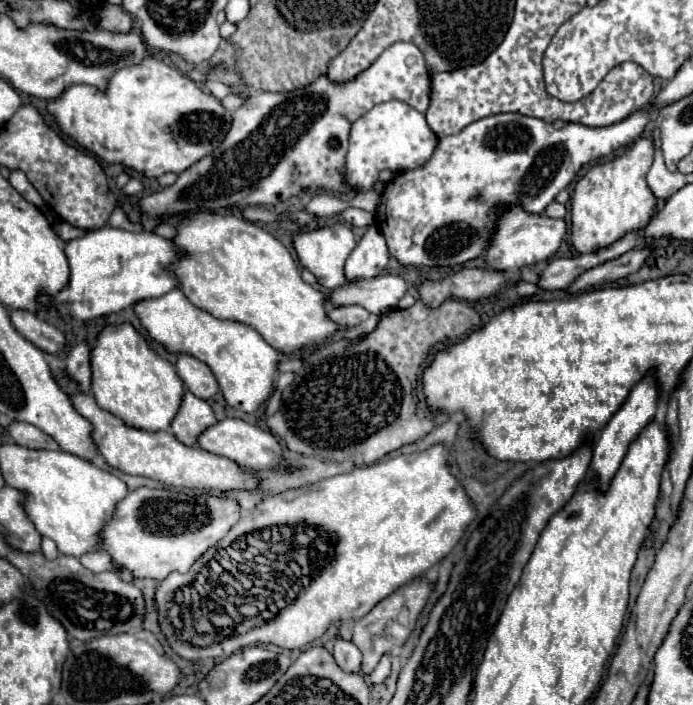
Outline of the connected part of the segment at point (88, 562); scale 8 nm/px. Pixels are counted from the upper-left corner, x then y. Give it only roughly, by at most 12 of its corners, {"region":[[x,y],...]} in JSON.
{"region":[[104,550],[86,552],[80,562],[90,572],[114,570]]}

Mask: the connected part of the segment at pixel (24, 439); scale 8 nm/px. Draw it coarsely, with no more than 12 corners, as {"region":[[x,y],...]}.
{"region":[[10,422],[6,432],[20,446],[58,450],[54,438],[32,424]]}

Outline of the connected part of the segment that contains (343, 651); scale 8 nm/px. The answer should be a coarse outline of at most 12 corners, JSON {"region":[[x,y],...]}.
{"region":[[336,638],[334,658],[344,672],[360,672],[362,654]]}

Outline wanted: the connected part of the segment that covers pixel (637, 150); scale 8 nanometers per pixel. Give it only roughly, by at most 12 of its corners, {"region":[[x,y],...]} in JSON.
{"region":[[652,140],[590,168],[572,196],[572,246],[596,252],[656,214]]}

